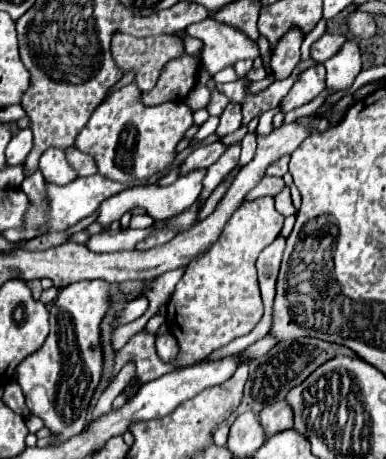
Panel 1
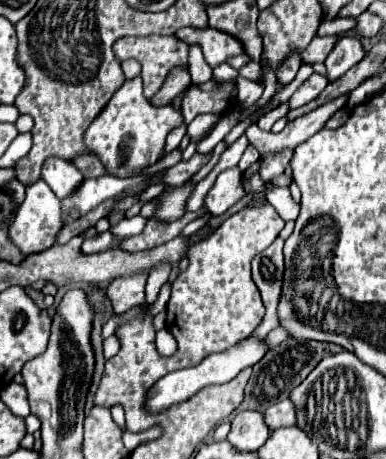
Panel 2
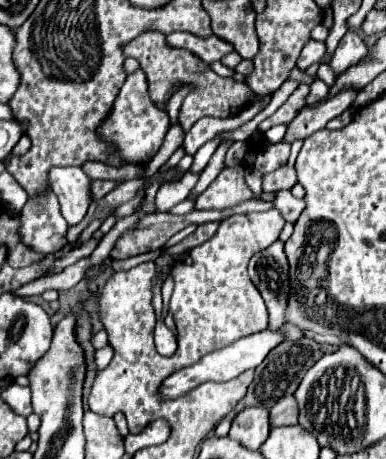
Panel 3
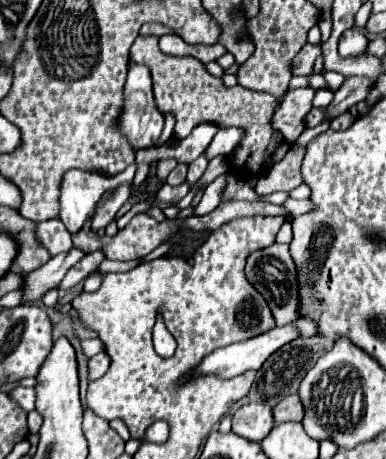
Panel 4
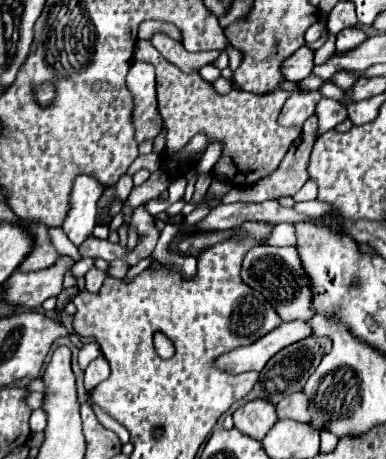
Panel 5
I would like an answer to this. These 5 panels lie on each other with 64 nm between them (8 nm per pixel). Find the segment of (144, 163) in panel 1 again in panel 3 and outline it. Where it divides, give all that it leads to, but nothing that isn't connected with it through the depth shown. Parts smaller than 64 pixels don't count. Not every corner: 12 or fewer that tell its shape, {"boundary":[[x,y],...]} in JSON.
{"boundary":[[144,70],[128,74],[98,128],[128,164],[158,152],[168,114],[148,96]]}

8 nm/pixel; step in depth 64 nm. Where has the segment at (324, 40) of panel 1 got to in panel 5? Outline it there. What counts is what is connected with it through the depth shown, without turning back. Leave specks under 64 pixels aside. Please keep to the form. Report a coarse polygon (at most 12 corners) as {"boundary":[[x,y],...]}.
{"boundary":[[302,46],[282,68],[284,80],[300,82],[312,74],[314,52]]}

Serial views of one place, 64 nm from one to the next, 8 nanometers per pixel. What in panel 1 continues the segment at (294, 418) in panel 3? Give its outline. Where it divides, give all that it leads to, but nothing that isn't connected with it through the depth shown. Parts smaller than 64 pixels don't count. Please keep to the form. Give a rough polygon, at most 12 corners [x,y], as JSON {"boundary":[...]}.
{"boundary":[[286,400],[268,404],[258,416],[268,436],[292,428]]}

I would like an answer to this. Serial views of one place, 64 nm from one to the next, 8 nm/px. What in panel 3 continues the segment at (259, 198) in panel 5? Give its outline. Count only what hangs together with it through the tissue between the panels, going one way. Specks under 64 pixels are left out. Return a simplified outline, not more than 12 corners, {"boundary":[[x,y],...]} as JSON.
{"boundary":[[288,164],[262,178],[264,192],[292,190],[298,182]]}

